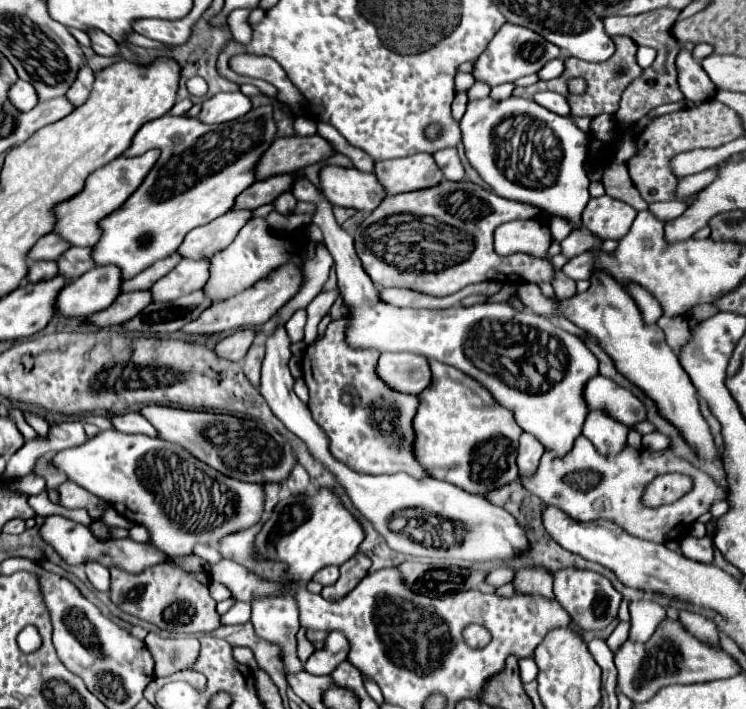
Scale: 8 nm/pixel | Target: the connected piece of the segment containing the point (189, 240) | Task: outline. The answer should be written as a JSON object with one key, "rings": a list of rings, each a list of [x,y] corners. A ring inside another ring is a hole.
{"rings":[[[229,211],[211,223],[193,229],[177,249],[185,259],[209,259],[211,255],[223,251],[235,239],[243,223],[251,217],[251,211]]]}

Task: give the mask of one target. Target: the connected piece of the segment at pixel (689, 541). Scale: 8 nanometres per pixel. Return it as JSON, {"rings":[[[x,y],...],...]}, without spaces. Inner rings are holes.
{"rings":[[[685,537],[681,543],[681,551],[687,559],[699,561],[699,563],[713,563],[713,549],[709,545],[709,537],[697,539],[697,537]]]}

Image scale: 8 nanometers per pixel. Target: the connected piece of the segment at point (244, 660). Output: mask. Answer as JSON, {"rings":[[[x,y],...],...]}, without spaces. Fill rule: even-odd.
{"rings":[[[233,647],[234,659],[240,663],[249,667],[252,671],[259,668],[253,652],[246,647]]]}

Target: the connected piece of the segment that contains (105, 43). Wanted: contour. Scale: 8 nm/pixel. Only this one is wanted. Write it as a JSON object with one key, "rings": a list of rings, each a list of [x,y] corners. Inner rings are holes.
{"rings":[[[87,29],[87,35],[91,39],[91,49],[97,55],[115,55],[117,53],[117,43],[109,35],[105,35],[103,31]]]}

